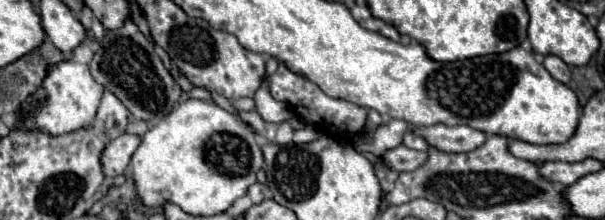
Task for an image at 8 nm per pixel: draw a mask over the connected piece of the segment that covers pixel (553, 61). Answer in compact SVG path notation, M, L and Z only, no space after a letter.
M546 56L544 58L544 68L550 72L552 78L556 78L558 82L570 82L570 68L558 58L558 56Z

